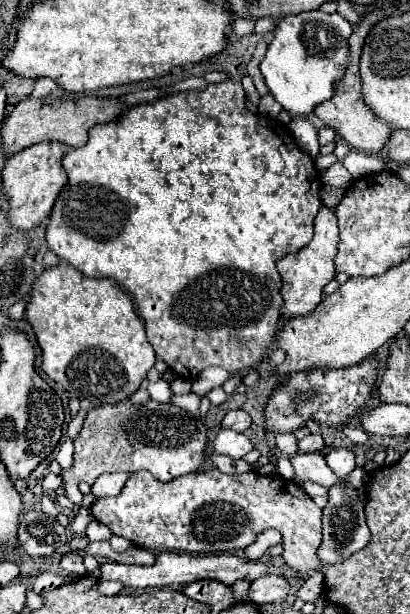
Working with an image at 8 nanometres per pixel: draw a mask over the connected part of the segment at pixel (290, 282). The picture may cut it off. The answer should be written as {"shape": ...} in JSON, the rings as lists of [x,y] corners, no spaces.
{"shape":[[[322,206],[318,216],[316,216],[316,230],[314,238],[308,246],[298,250],[296,254],[288,254],[278,262],[278,272],[282,278],[282,308],[280,308],[280,318],[296,318],[310,314],[322,300],[322,290],[324,286],[336,276],[334,270],[334,256],[336,256],[336,244],[338,244],[338,224],[336,224],[336,214],[332,208]]]}

